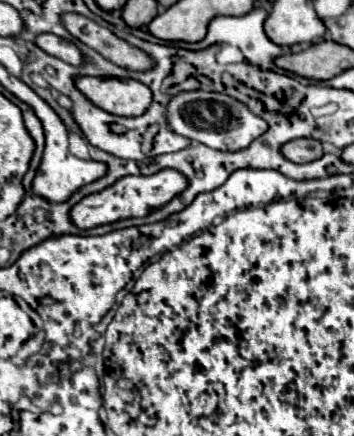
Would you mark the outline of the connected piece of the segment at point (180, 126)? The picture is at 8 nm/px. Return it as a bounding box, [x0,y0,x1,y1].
[166,90,268,152]

